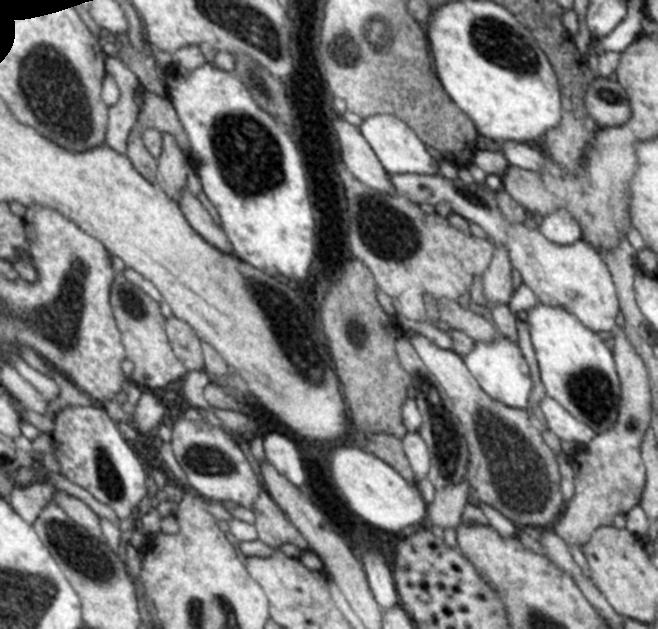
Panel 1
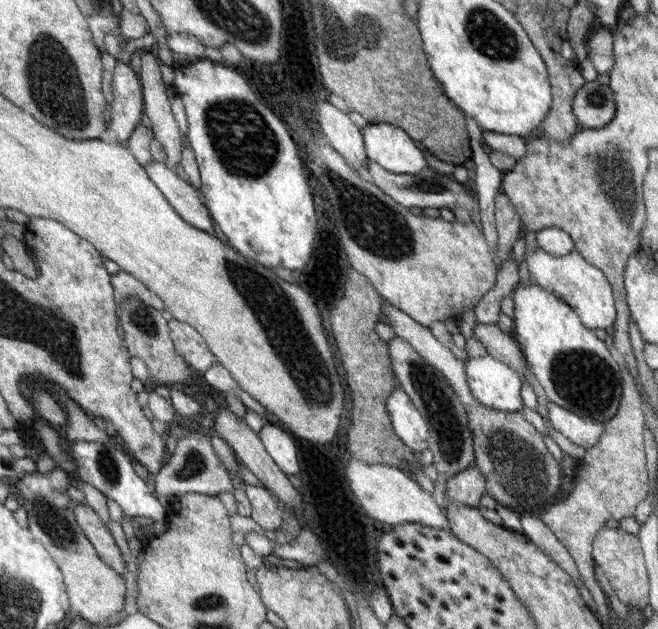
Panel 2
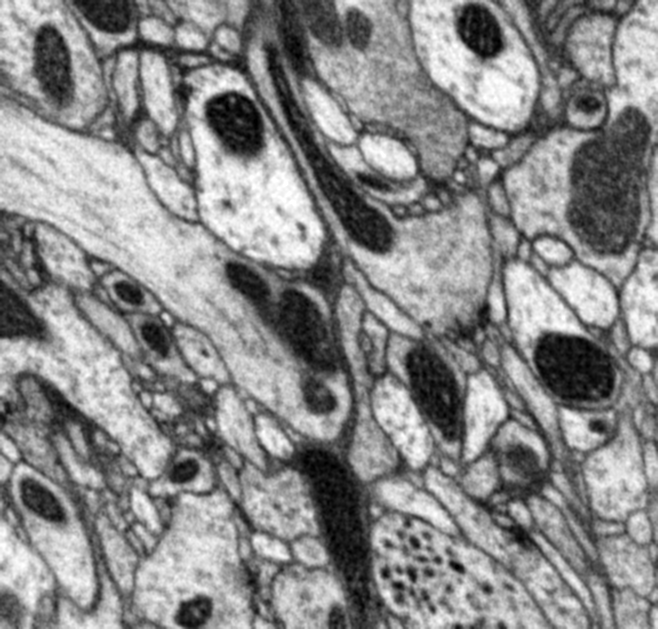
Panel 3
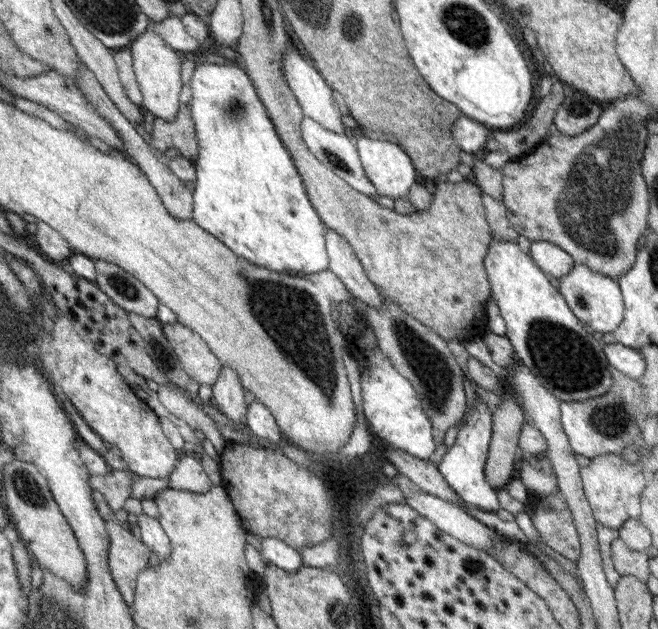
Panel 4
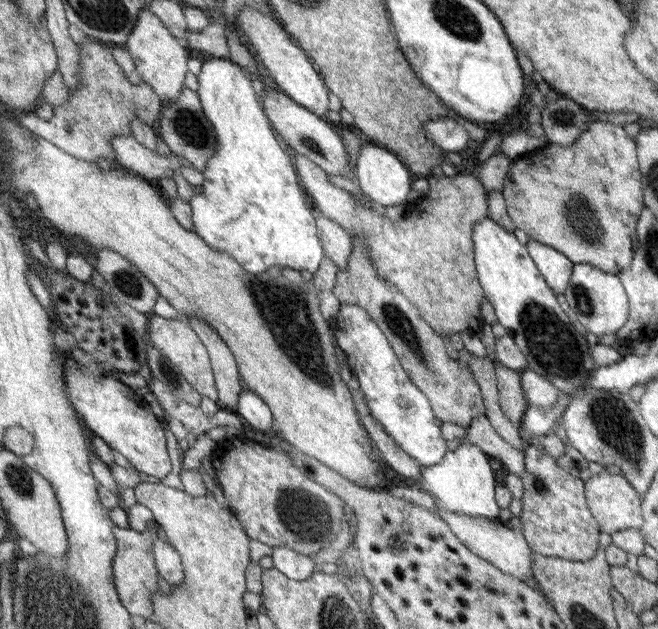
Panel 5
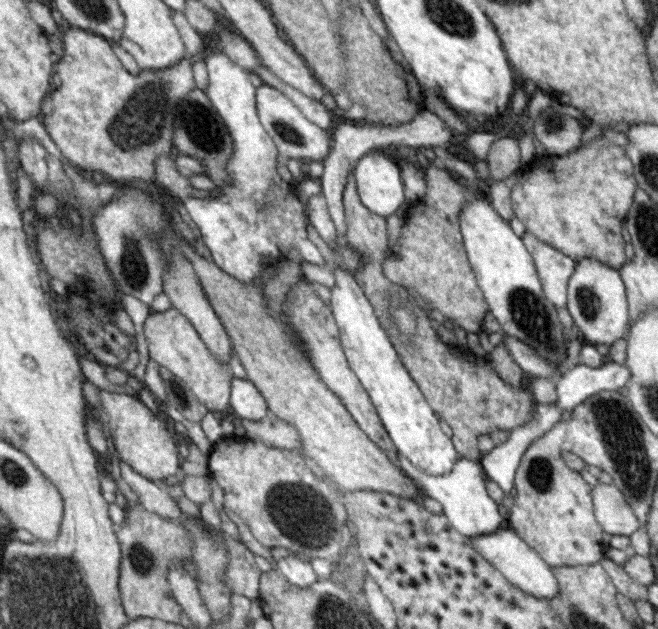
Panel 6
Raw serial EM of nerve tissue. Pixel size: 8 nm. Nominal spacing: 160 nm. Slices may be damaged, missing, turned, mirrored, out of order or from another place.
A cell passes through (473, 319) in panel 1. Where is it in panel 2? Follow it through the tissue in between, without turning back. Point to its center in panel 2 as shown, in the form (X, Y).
(502, 347)

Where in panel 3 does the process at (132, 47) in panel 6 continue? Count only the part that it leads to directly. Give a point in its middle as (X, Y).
(158, 100)

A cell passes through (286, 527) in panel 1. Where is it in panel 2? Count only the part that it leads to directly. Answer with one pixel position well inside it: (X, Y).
(264, 511)

